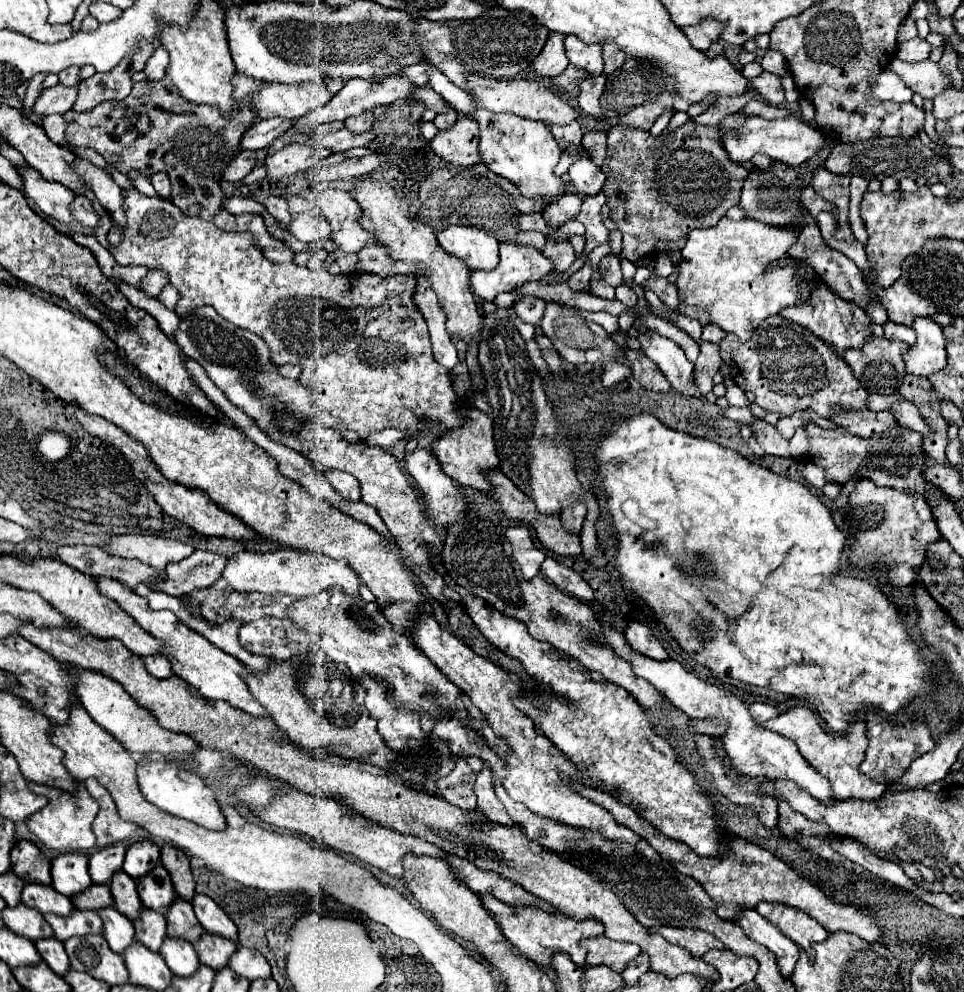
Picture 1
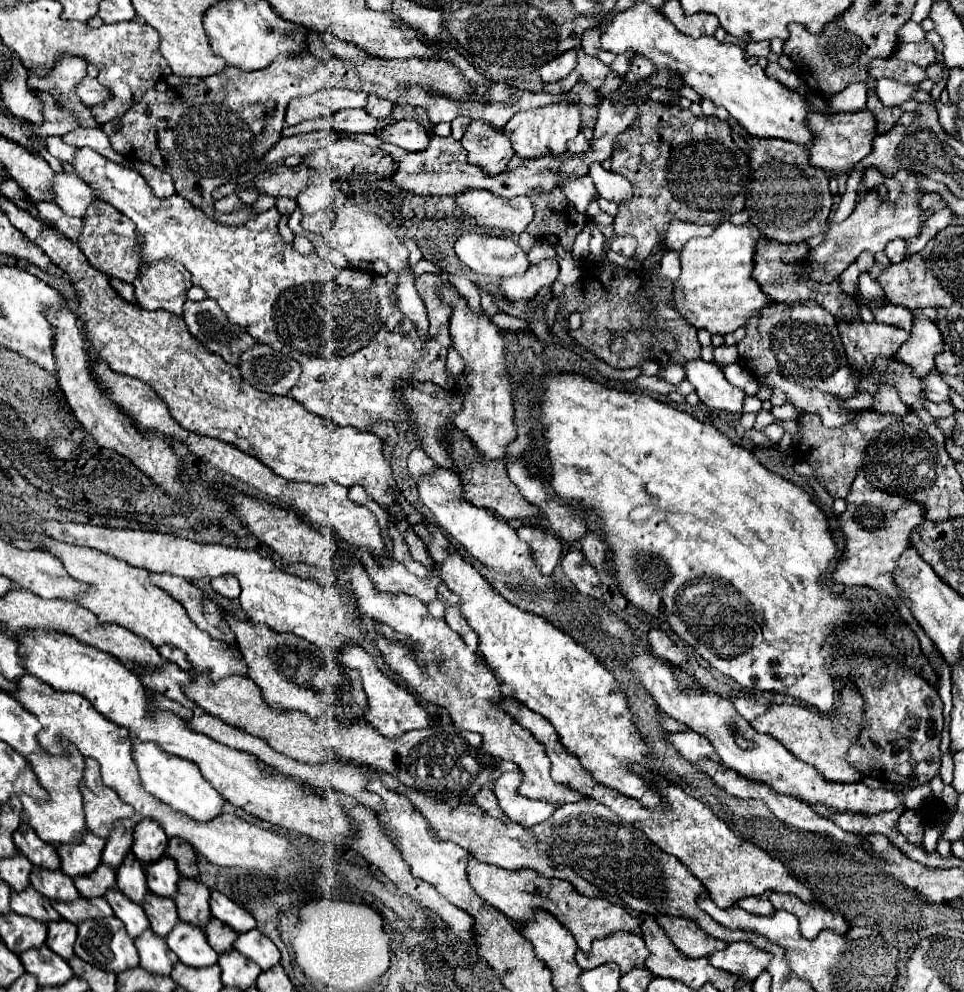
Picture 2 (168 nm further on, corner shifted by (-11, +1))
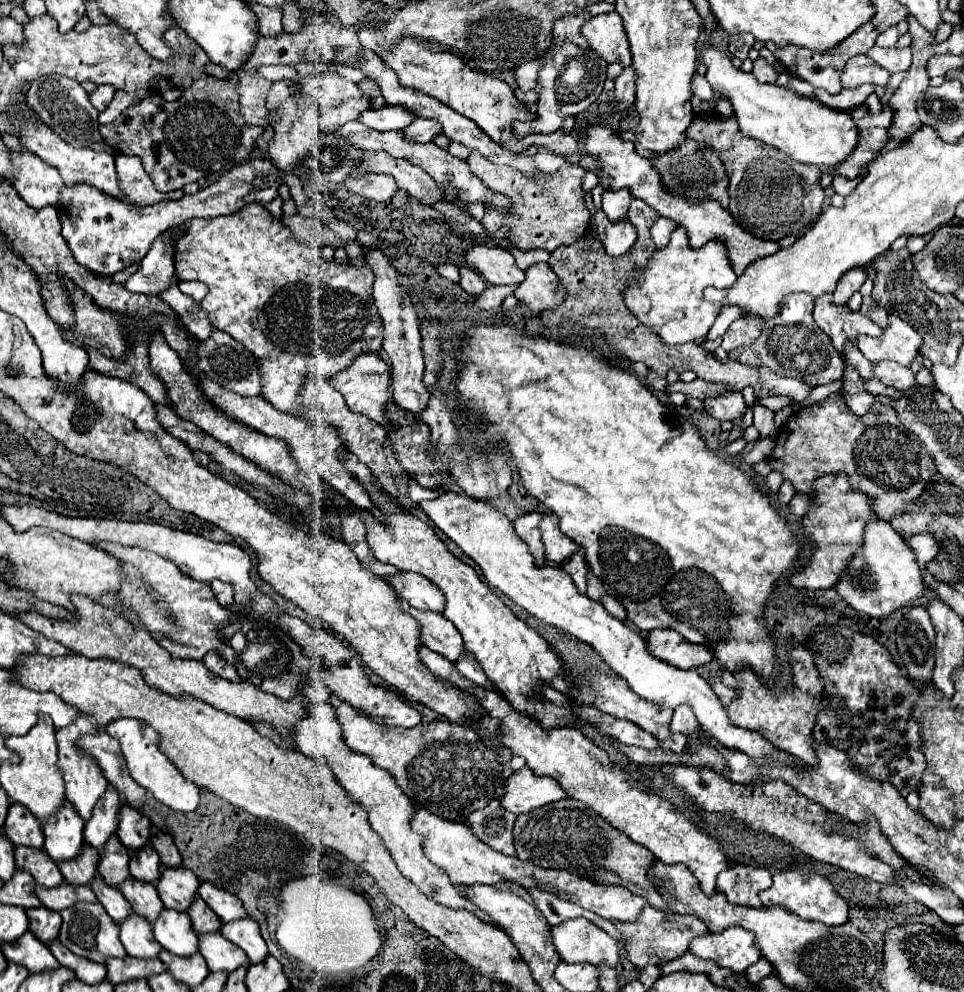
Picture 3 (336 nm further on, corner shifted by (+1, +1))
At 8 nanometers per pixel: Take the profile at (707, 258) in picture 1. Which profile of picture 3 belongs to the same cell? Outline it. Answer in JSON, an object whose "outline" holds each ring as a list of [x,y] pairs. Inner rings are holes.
{"outline":[[[676,227],[672,231],[670,243],[658,249],[640,269],[640,287],[632,283],[624,289],[624,303],[628,309],[652,331],[656,331],[666,345],[678,345],[688,341],[702,341],[708,329],[714,325],[720,313],[720,303],[710,303],[702,297],[702,291],[710,287],[732,287],[736,275],[730,267],[726,247],[722,243],[706,243],[700,249],[692,249],[686,241],[686,231]]]}

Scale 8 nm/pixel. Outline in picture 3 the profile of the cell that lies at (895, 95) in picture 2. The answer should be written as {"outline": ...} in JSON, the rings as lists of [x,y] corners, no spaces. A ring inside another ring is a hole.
{"outline":[[[862,85],[862,87],[858,87],[858,89],[844,89],[844,91],[840,91],[838,95],[830,95],[830,93],[822,91],[822,89],[814,89],[814,97],[816,97],[820,103],[824,103],[826,107],[840,109],[840,111],[842,111],[842,109],[848,111],[848,109],[854,109],[854,107],[862,105],[872,91],[874,91],[872,85]]]}

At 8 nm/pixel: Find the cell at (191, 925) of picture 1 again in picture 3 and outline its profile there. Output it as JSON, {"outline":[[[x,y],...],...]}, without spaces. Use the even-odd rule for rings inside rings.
{"outline":[[[168,867],[162,871],[158,879],[158,895],[166,909],[188,911],[196,891],[198,891],[198,877],[186,867]]]}

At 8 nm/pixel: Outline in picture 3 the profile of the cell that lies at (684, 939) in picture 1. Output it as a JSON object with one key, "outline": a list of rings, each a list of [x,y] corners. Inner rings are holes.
{"outline":[[[652,905],[642,907],[638,919],[634,923],[614,923],[618,931],[624,935],[626,941],[626,953],[632,955],[632,961],[636,967],[646,967],[646,965],[662,965],[672,959],[678,959],[688,951],[688,945],[694,937],[708,933],[706,925],[694,917],[694,915],[680,915],[680,913],[666,913],[660,909],[654,909]]]}

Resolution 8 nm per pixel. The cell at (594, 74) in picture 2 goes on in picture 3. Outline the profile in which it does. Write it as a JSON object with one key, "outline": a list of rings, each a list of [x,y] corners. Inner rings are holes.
{"outline":[[[578,13],[578,15],[564,15],[560,19],[554,21],[554,37],[556,39],[570,39],[574,43],[578,43],[580,47],[588,47],[588,41],[582,39],[582,23],[588,21],[590,15],[586,13]]]}

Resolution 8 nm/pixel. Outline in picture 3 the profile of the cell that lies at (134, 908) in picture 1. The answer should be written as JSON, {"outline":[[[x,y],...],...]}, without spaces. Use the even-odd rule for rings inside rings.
{"outline":[[[110,835],[110,839],[106,841],[106,845],[102,849],[100,861],[98,861],[98,873],[102,873],[102,877],[108,885],[118,887],[124,879],[130,877],[128,859],[130,859],[128,849],[122,847],[122,843],[116,835]]]}

